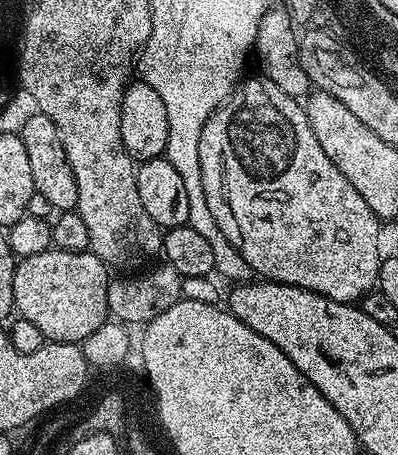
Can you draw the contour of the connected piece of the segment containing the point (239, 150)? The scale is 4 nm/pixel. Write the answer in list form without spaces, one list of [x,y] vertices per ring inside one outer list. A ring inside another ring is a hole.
[[[256,75],[242,79],[229,99],[207,118],[199,136],[203,198],[207,198],[215,226],[223,230],[227,242],[243,254],[243,262],[261,280],[299,286],[344,304],[360,301],[366,292],[374,291],[381,269],[382,221],[363,202],[355,186],[339,174],[335,162],[323,154],[323,146],[319,146],[298,97],[283,94],[275,82]]]

